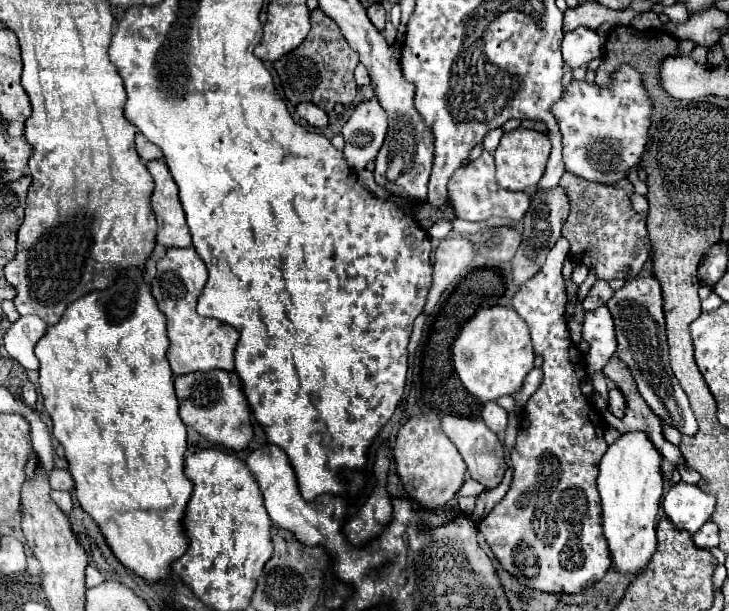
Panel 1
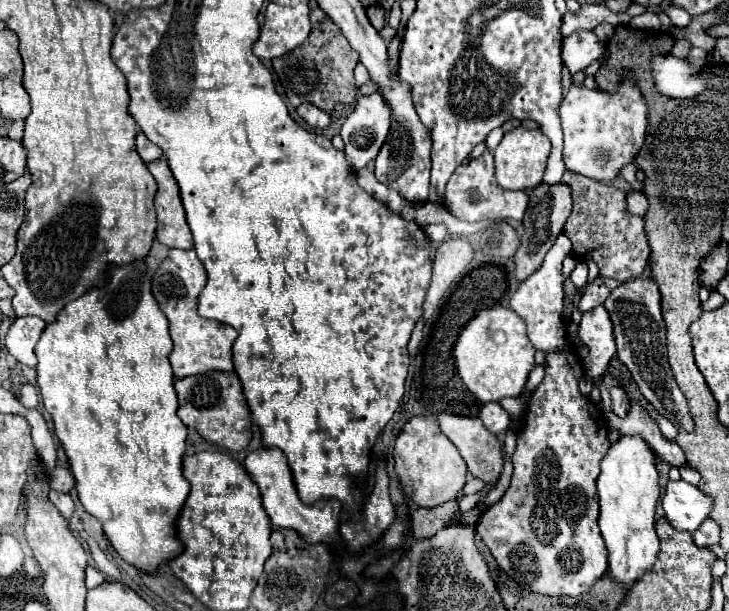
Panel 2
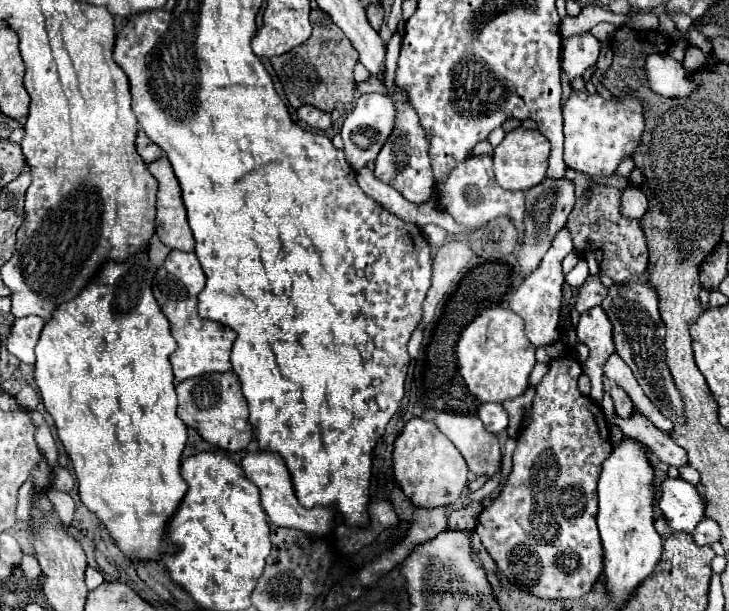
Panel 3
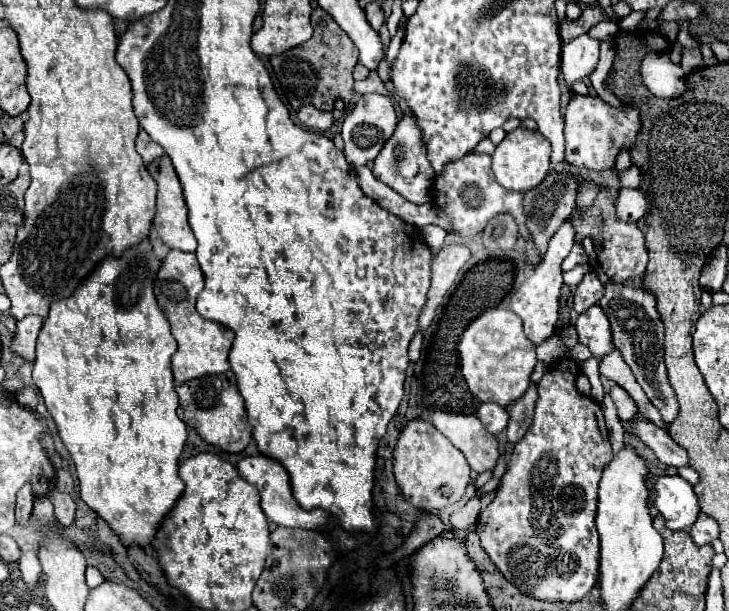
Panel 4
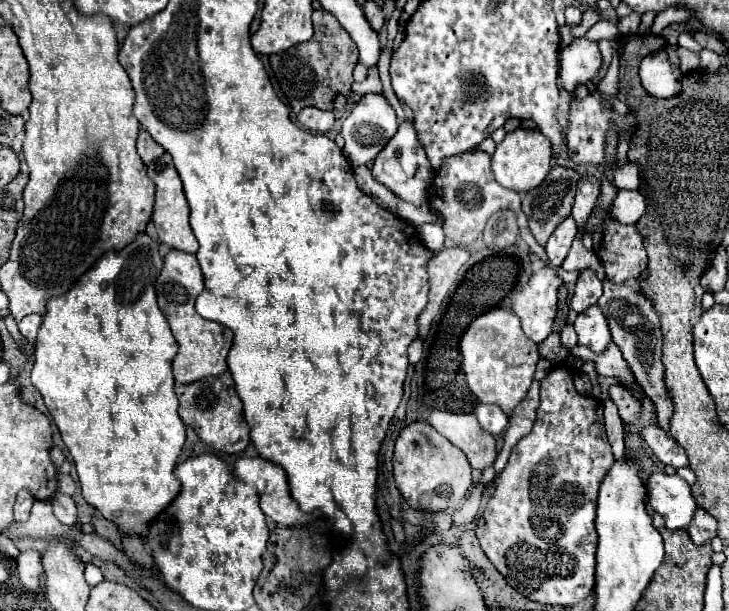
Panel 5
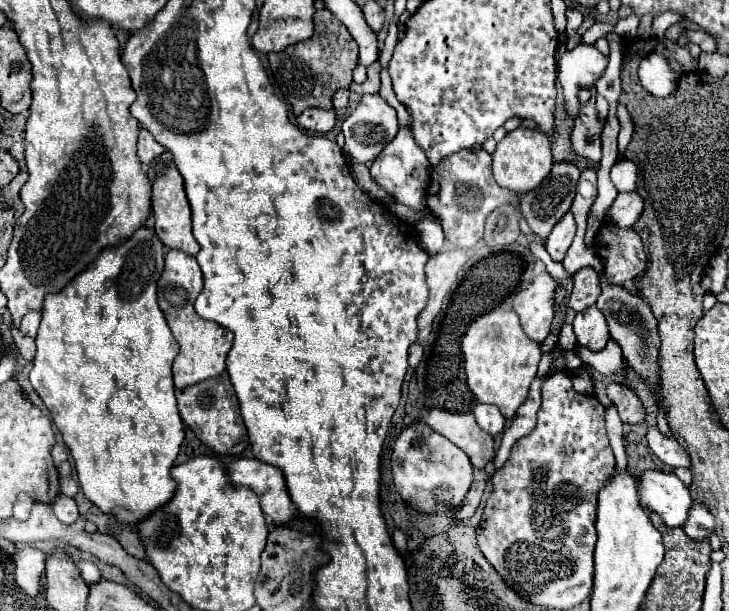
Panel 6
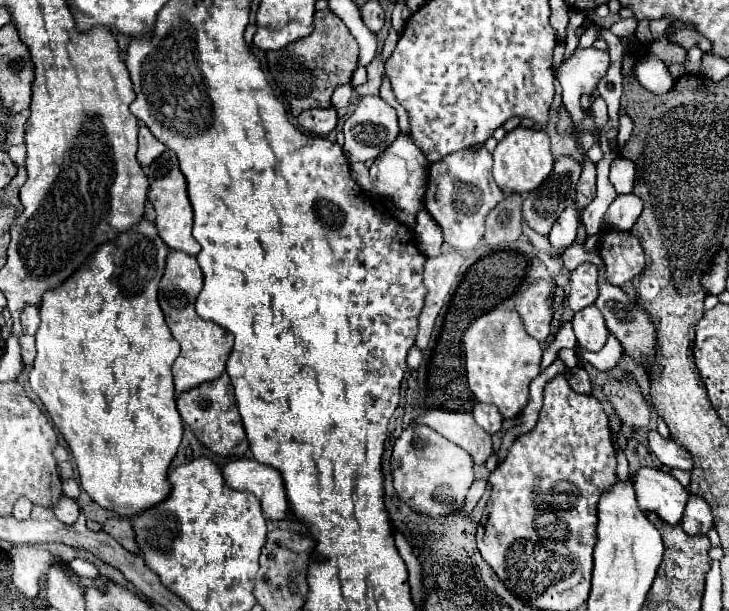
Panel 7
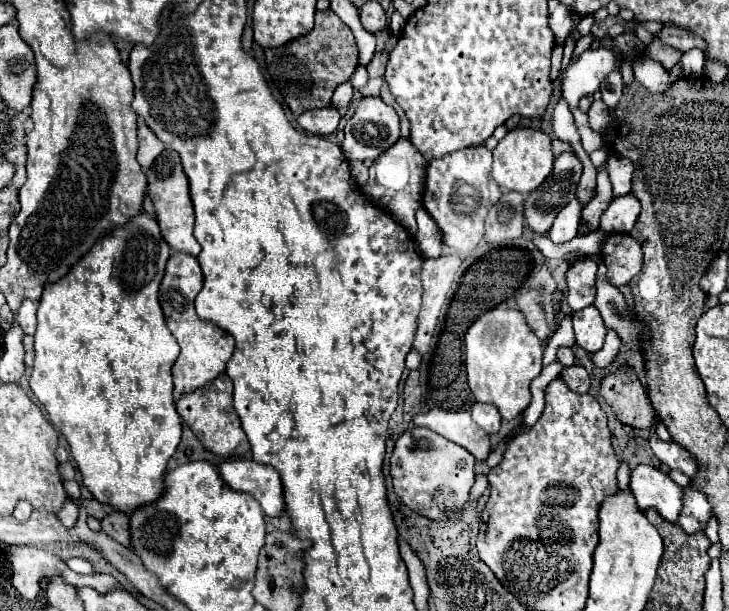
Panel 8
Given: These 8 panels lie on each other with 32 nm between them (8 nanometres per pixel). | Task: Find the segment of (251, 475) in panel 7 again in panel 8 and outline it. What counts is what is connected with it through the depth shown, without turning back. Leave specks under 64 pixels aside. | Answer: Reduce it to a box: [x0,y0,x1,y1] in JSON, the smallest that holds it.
[218,460,284,516]

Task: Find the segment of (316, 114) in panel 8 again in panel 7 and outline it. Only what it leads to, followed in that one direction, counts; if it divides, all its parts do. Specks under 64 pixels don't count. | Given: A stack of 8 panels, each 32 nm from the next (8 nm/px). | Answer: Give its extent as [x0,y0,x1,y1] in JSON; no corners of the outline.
[298,108,338,136]

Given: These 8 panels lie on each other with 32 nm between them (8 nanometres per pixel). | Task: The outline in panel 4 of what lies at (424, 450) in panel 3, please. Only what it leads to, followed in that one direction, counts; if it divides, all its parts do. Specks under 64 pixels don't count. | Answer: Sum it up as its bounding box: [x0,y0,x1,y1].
[394,420,470,510]

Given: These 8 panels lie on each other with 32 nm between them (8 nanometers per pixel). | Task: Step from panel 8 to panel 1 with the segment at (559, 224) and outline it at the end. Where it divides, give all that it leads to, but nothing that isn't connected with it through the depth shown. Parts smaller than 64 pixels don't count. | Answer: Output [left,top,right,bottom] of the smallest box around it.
[478,238,610,594]

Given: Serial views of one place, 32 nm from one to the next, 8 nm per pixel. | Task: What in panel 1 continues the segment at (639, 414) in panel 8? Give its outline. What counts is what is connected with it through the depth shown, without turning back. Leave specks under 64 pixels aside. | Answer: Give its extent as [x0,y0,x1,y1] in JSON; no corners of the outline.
[608,388,624,418]

